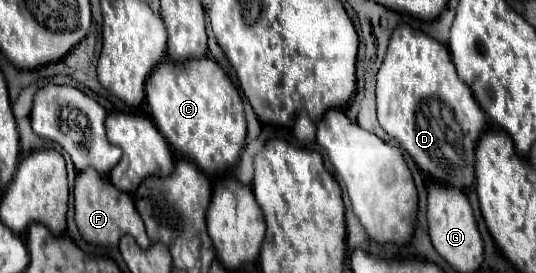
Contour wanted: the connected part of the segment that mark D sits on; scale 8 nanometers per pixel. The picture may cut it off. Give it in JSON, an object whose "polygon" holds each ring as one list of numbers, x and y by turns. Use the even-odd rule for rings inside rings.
{"polygon":[[398,25,378,69,376,95,380,127,424,173,456,189,468,189,474,183,474,147,486,127,486,113,456,75,448,47,408,25]]}

